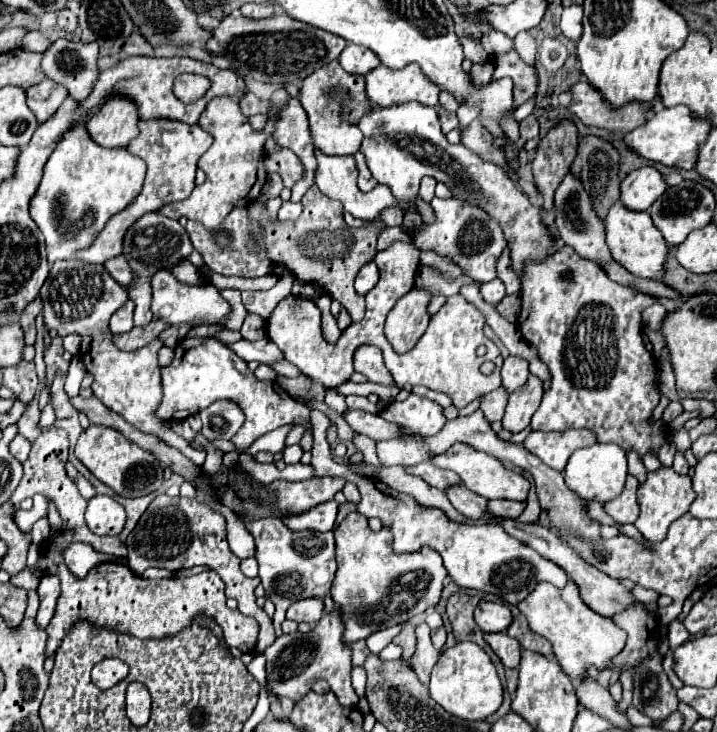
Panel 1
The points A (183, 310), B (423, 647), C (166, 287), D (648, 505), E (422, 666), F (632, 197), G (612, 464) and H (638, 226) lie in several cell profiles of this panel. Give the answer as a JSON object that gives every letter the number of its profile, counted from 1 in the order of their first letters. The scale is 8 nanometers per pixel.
{"A":1,"B":2,"C":1,"D":3,"E":2,"F":4,"G":5,"H":6}

